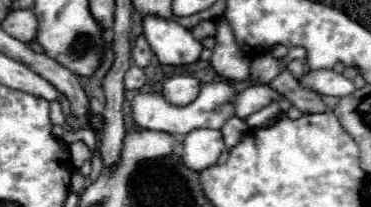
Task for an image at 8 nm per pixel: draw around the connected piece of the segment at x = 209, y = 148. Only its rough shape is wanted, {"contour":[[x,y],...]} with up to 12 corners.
{"contour":[[221,131],[185,135],[183,163],[203,171],[217,163],[225,143]]}

